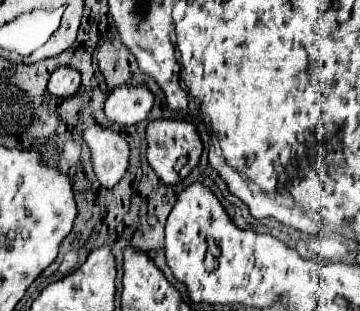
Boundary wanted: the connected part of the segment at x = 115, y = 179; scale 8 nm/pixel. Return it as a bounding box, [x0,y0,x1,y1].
[83,125,129,189]

